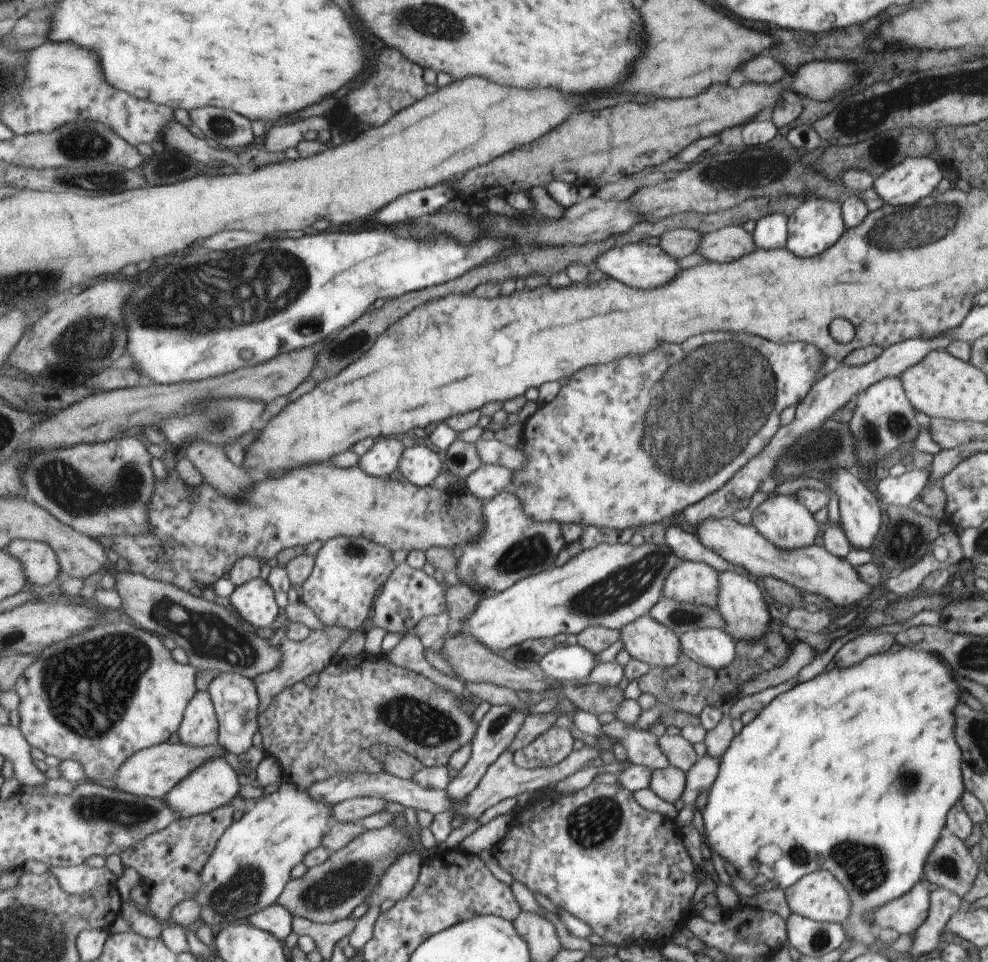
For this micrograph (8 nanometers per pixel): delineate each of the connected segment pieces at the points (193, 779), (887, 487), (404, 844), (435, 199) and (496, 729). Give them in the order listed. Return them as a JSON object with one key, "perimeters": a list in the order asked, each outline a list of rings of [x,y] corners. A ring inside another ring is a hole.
{"perimeters":[[[[225,756],[211,760],[207,764],[203,764],[201,768],[197,768],[192,775],[182,780],[171,792],[165,796],[165,800],[169,802],[169,806],[173,808],[173,812],[177,812],[177,816],[182,818],[193,818],[200,814],[216,811],[225,805],[231,805],[231,800],[235,796],[239,796],[241,792],[241,782],[239,782],[239,774],[235,772],[235,768],[229,764],[229,760]]],[[[931,466],[926,468],[913,468],[901,476],[887,476],[876,486],[879,500],[883,504],[905,506],[920,496],[921,490],[927,483]]],[[[391,823],[381,829],[365,829],[345,848],[334,852],[327,862],[310,868],[303,878],[294,875],[278,903],[283,904],[294,917],[307,918],[316,923],[331,924],[345,920],[353,908],[371,894],[381,878],[381,872],[395,862],[397,854],[403,852],[413,852],[413,842]]],[[[445,184],[417,190],[417,192],[411,192],[409,196],[399,196],[397,200],[393,200],[393,204],[387,204],[385,208],[381,208],[381,212],[371,216],[371,220],[375,218],[375,222],[387,224],[387,226],[401,224],[433,212],[435,208],[443,206],[449,198],[451,198],[451,190]]],[[[491,705],[482,719],[478,722],[478,727],[474,739],[471,742],[470,756],[463,767],[458,770],[457,774],[451,778],[449,784],[443,788],[449,800],[465,800],[470,792],[473,792],[483,778],[484,772],[488,770],[489,764],[493,762],[516,738],[520,728],[527,718],[524,711],[512,709],[508,705]]]]}

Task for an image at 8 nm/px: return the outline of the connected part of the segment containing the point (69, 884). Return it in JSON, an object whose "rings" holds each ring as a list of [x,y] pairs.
{"rings":[[[80,864],[79,866],[52,867],[50,868],[57,878],[59,884],[65,892],[69,894],[83,894],[89,890],[95,890],[97,886],[107,886],[107,884],[117,884],[118,878],[109,868],[91,868]]]}

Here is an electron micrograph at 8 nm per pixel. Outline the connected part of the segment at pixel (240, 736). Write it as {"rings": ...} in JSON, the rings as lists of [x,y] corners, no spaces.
{"rings":[[[225,672],[210,681],[208,690],[216,705],[217,716],[220,720],[219,744],[237,756],[249,752],[253,746],[253,736],[257,734],[257,730],[260,730],[258,716],[261,714],[261,701],[255,682],[244,673]]]}

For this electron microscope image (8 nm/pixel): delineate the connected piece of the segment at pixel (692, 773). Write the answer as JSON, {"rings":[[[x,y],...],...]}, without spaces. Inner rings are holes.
{"rings":[[[704,755],[697,759],[697,762],[684,772],[685,788],[680,798],[683,804],[693,806],[695,798],[701,792],[709,792],[717,772],[719,772],[719,757],[711,758],[711,756]]]}

